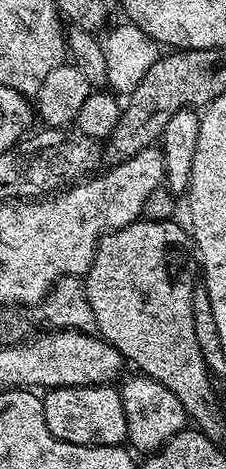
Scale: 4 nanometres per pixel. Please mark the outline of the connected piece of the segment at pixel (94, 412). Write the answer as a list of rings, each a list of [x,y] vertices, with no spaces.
[[[108,385],[103,390],[100,387],[54,387],[45,390],[42,398],[46,429],[62,441],[87,447],[101,444],[118,447],[128,438],[126,409],[122,409],[122,397],[115,386]]]

